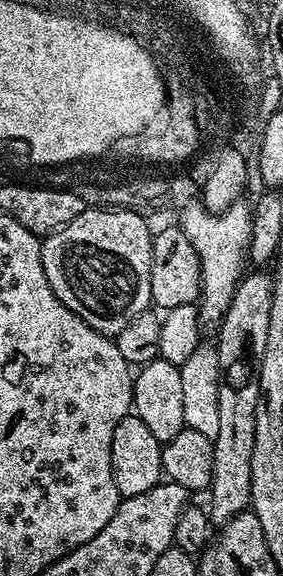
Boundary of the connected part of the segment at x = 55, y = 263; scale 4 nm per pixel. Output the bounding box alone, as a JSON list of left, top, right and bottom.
[42,207,152,335]

